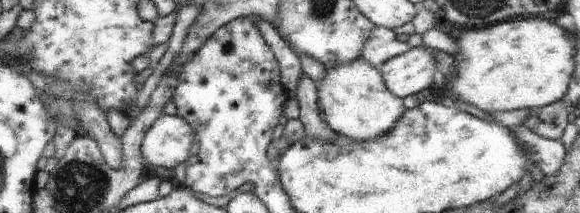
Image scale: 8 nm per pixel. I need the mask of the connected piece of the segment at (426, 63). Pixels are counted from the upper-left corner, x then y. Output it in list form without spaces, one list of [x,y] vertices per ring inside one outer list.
[[[411,48],[374,68],[381,74],[387,89],[399,98],[420,92],[432,83],[432,72],[436,68],[431,48]]]

